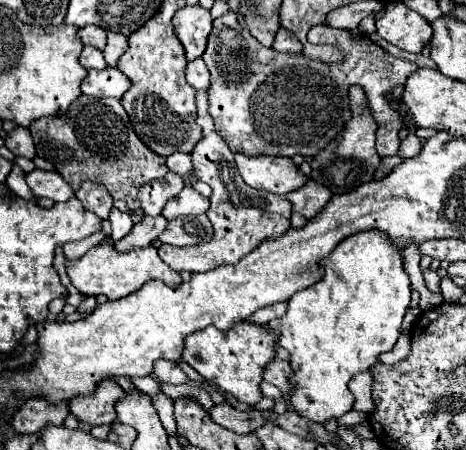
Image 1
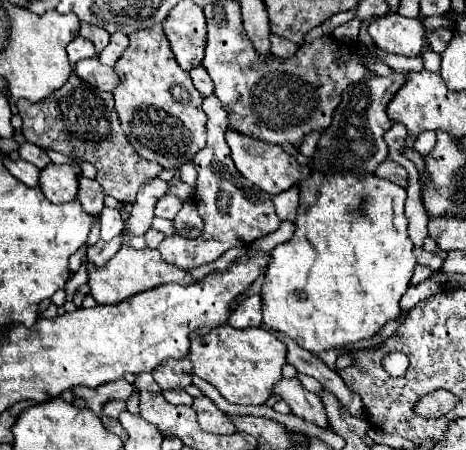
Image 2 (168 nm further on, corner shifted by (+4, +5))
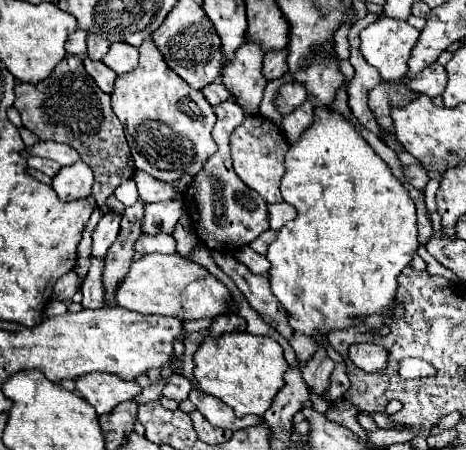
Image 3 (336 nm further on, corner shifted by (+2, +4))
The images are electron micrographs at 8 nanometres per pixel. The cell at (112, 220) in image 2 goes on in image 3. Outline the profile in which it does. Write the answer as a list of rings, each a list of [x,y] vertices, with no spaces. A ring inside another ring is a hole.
[[[106,213],[100,223],[96,225],[94,233],[92,233],[92,257],[96,259],[104,259],[106,251],[110,249],[110,245],[116,241],[120,231],[120,215],[118,213]]]

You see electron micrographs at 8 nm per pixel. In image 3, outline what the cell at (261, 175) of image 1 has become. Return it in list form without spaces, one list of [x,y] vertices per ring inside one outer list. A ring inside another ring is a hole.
[[[248,115],[240,127],[234,129],[232,137],[232,157],[234,157],[234,169],[238,177],[266,203],[278,203],[282,201],[280,195],[280,179],[284,175],[284,155],[288,151],[288,141],[284,133],[266,117],[260,115]]]

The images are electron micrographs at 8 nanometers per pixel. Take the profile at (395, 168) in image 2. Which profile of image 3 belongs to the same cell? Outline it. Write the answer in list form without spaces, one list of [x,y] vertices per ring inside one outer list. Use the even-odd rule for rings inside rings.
[[[410,165],[409,167],[404,167],[404,175],[406,175],[406,179],[410,181],[411,185],[416,187],[416,189],[420,189],[420,191],[422,191],[422,189],[426,187],[426,183],[430,181],[428,171],[426,171],[422,165]]]

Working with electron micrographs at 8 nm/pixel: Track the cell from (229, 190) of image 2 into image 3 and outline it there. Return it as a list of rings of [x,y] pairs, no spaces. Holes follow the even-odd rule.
[[[232,99],[226,103],[220,103],[214,107],[216,111],[216,125],[212,131],[214,141],[218,143],[218,151],[208,159],[208,163],[202,167],[202,171],[194,177],[194,181],[190,183],[190,187],[184,191],[184,207],[186,213],[190,215],[192,223],[194,223],[194,231],[198,235],[198,239],[212,251],[236,251],[238,247],[254,241],[262,231],[268,229],[268,211],[266,211],[266,201],[260,199],[260,195],[252,189],[248,189],[242,179],[236,175],[234,167],[232,167],[232,155],[230,155],[230,133],[244,121],[244,109],[240,105],[236,105]]]

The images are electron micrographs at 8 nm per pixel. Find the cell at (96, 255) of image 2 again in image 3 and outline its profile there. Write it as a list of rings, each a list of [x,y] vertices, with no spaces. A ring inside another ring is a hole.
[[[92,259],[92,267],[82,285],[82,307],[84,309],[98,309],[104,305],[104,287],[102,287],[102,259]]]

